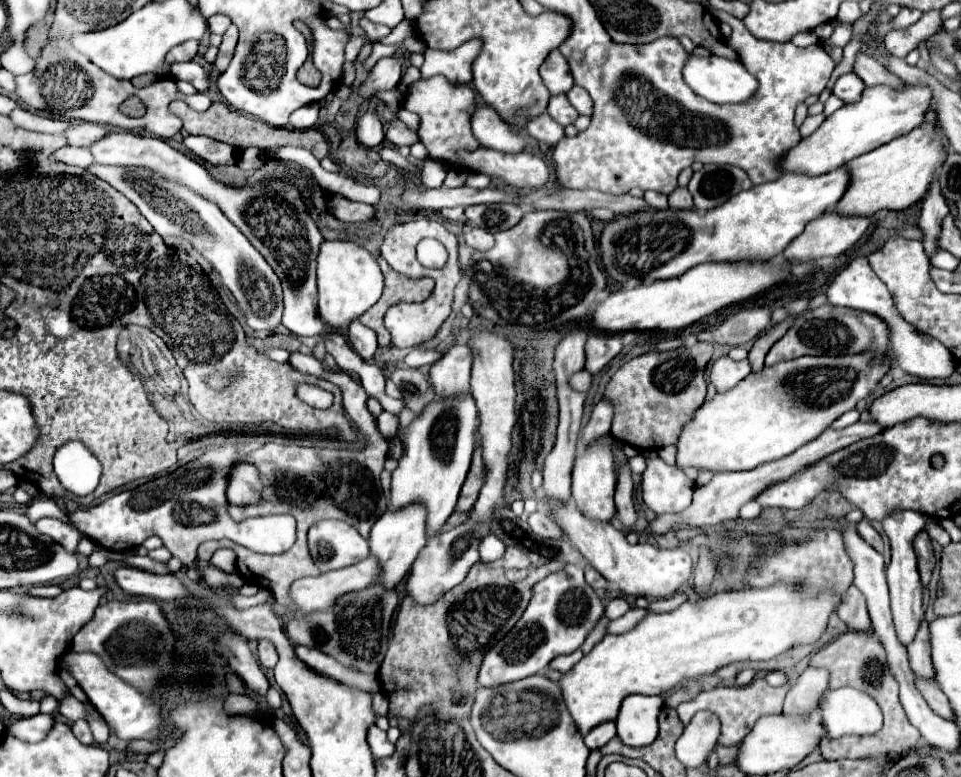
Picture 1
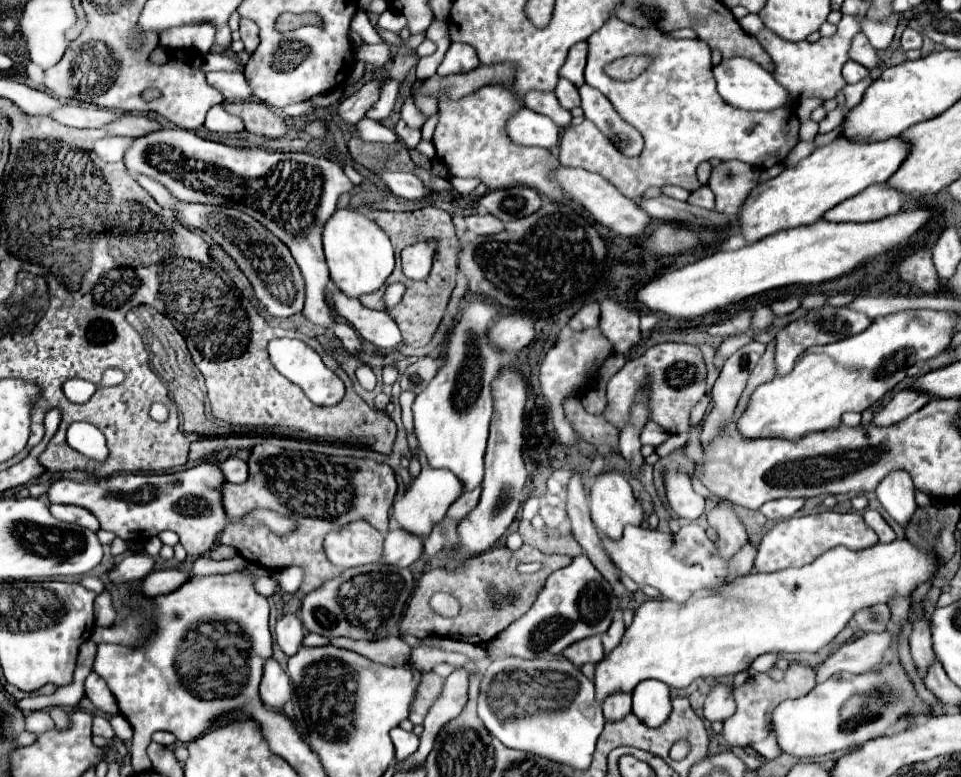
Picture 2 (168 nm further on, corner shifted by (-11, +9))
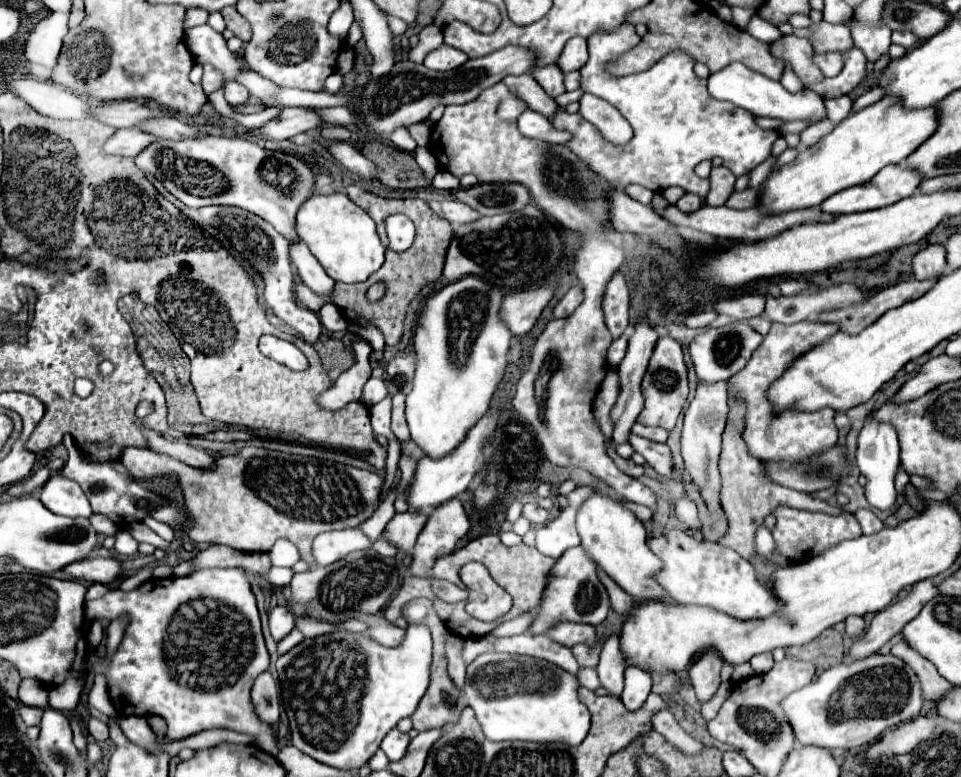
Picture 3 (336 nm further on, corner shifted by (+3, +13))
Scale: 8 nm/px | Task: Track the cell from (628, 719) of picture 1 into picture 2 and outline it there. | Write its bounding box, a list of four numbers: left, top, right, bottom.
[632,679,672,727]

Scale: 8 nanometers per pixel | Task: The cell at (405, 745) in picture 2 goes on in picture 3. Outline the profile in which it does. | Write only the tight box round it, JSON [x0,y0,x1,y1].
[380,729,410,761]

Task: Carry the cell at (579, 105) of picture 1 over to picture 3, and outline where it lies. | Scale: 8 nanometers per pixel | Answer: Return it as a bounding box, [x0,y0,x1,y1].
[580,93,632,145]

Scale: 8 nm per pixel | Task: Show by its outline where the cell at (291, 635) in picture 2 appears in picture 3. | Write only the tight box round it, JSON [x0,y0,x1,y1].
[270,607,296,641]

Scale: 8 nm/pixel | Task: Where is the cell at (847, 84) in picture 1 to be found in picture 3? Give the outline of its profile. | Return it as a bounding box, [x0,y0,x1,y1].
[812,53,842,77]

